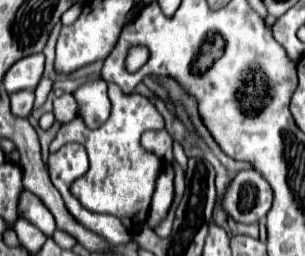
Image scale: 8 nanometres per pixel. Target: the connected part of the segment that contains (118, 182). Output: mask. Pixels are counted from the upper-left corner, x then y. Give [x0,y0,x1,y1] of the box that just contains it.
[49,83,164,235]

